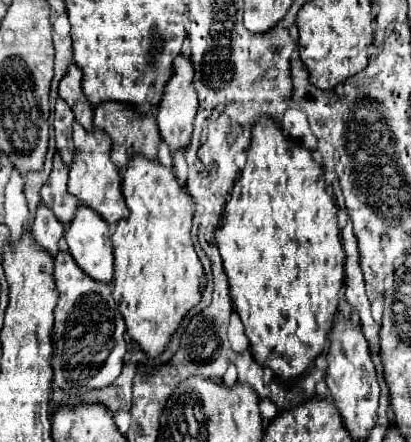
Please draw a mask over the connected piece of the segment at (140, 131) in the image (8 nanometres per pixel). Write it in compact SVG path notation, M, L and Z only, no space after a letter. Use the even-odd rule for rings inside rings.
M106 102L94 110L94 128L102 130L110 136L110 140L112 140L112 162L118 170L124 170L128 166L130 156L134 156L134 154L142 154L148 160L156 160L160 134L158 134L156 120L152 116L138 114L132 108L118 104L118 102Z

